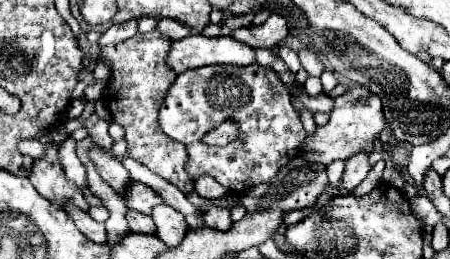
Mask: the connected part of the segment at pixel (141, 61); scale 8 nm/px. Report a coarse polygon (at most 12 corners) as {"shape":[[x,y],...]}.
{"shape":[[158,31],[120,43],[128,155],[194,191],[186,147],[160,131],[176,73]]}

